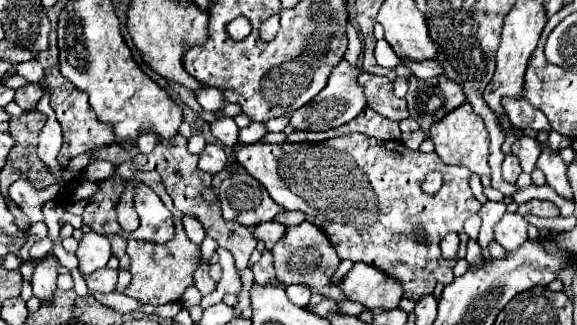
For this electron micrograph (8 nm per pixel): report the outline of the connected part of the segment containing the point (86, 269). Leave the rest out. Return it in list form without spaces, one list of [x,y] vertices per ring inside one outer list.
[[[96,232],[84,234],[82,240],[80,240],[76,256],[80,260],[80,272],[84,276],[92,274],[94,270],[106,268],[106,262],[112,256],[108,236],[102,236],[102,234],[96,234]]]

